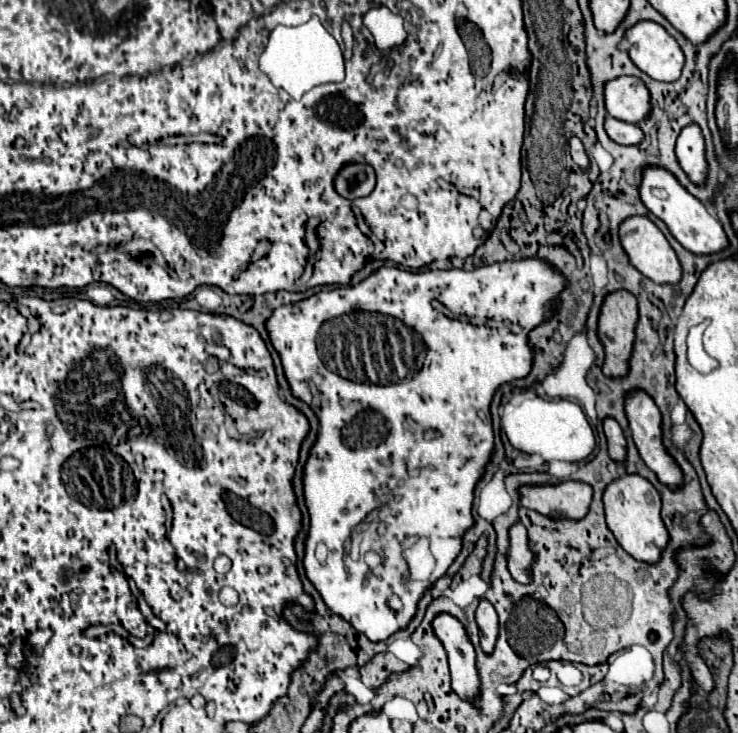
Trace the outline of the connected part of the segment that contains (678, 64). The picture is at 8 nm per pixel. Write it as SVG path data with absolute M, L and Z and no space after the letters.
M639 22L627 30L629 56L639 70L659 82L675 82L681 76L685 56L673 36L657 22Z

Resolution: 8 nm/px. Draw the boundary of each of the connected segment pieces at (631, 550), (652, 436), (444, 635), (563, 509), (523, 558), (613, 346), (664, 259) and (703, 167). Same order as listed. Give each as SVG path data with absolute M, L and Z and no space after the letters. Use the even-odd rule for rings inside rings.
M625 474L605 488L603 502L607 526L617 538L617 542L623 546L623 550L639 562L657 564L669 542L669 530L661 520L661 496L653 488L653 484L649 484L649 480L637 474Z
M633 392L633 394L629 394L627 402L625 402L625 412L627 412L629 428L633 432L633 440L637 444L637 450L639 450L643 462L657 474L657 478L661 480L661 484L665 484L667 488L681 488L681 484L683 484L683 472L681 472L681 468L677 468L677 462L673 460L673 456L663 446L663 430L661 430L663 418L661 418L659 408L651 400L651 396L647 396L645 392Z
M439 614L433 620L433 630L445 644L445 650L449 654L453 692L457 692L457 696L461 696L463 700L475 704L481 680L477 676L477 656L465 634L465 628L451 614Z
M561 482L557 486L523 486L521 506L551 520L581 520L589 512L593 488L583 482Z
M517 522L511 530L509 530L509 538L511 538L511 548L509 548L509 572L511 576L521 582L521 584L529 584L529 580L533 580L531 576L531 568L533 568L533 550L529 548L529 538L525 532L525 526L521 522Z
M625 290L609 294L603 302L599 316L599 338L605 346L605 364L603 364L605 376L623 378L625 372L629 372L629 356L633 354L635 326L637 326L637 298Z
M641 216L627 218L621 224L619 238L621 238L621 244L623 244L623 248L625 248L631 264L641 274L645 274L647 278L651 278L655 284L679 284L679 280L681 280L681 264L677 260L677 254L669 246L669 242L663 236L663 232L649 218L641 218Z
M689 124L681 130L675 146L675 156L687 178L693 184L703 186L707 180L707 160L705 160L705 138L701 134L699 124Z

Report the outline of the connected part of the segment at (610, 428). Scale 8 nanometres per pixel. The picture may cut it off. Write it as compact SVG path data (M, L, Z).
M605 418L603 428L605 428L605 436L607 436L611 460L615 460L615 462L625 462L627 442L625 442L625 436L623 436L621 426L619 426L613 418Z

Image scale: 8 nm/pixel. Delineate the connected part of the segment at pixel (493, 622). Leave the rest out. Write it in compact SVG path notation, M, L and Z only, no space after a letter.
M481 600L477 608L477 624L479 624L479 636L481 636L481 648L485 654L493 654L497 636L499 636L499 620L495 608L487 602Z

